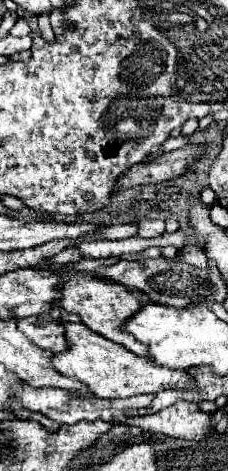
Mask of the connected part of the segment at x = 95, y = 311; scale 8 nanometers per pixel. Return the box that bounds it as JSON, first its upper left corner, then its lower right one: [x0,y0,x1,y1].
[36,259,144,357]

